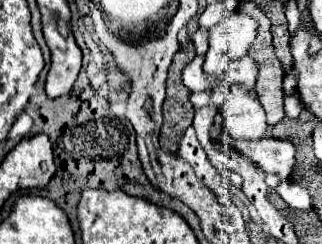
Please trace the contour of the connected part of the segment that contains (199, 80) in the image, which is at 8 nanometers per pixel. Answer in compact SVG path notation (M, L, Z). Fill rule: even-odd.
M195 55L185 67L183 67L183 85L189 91L203 91L203 89L213 89L211 87L211 79L207 79L207 75L203 75L203 57Z

